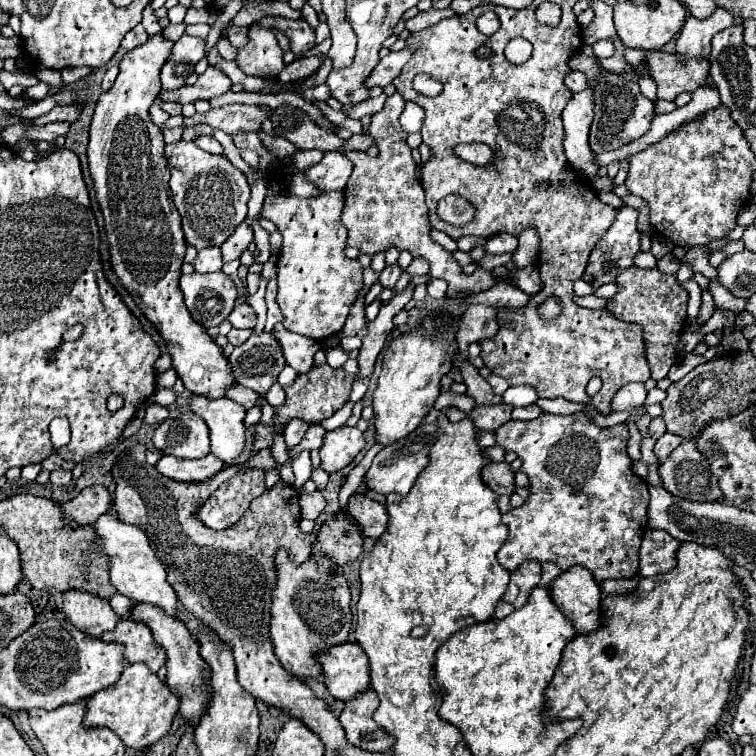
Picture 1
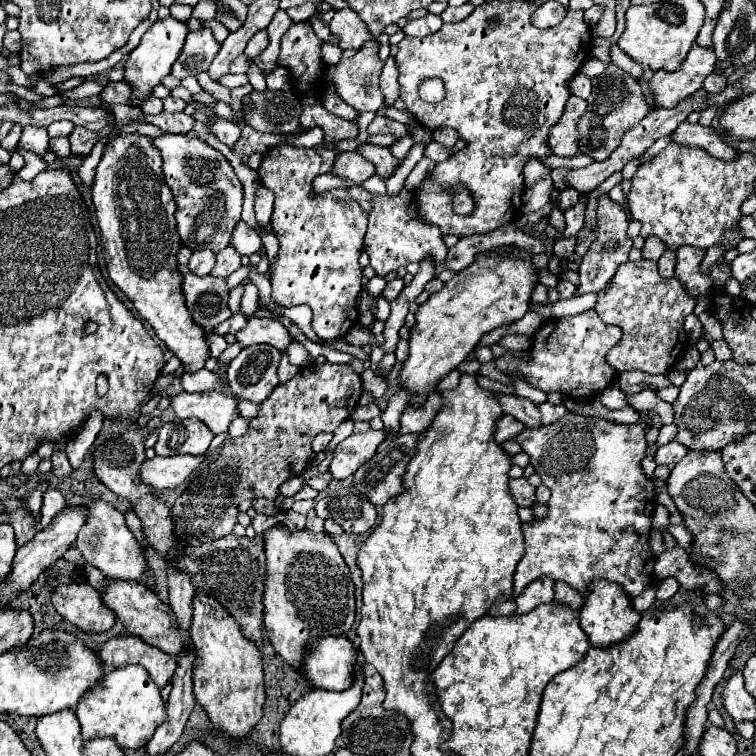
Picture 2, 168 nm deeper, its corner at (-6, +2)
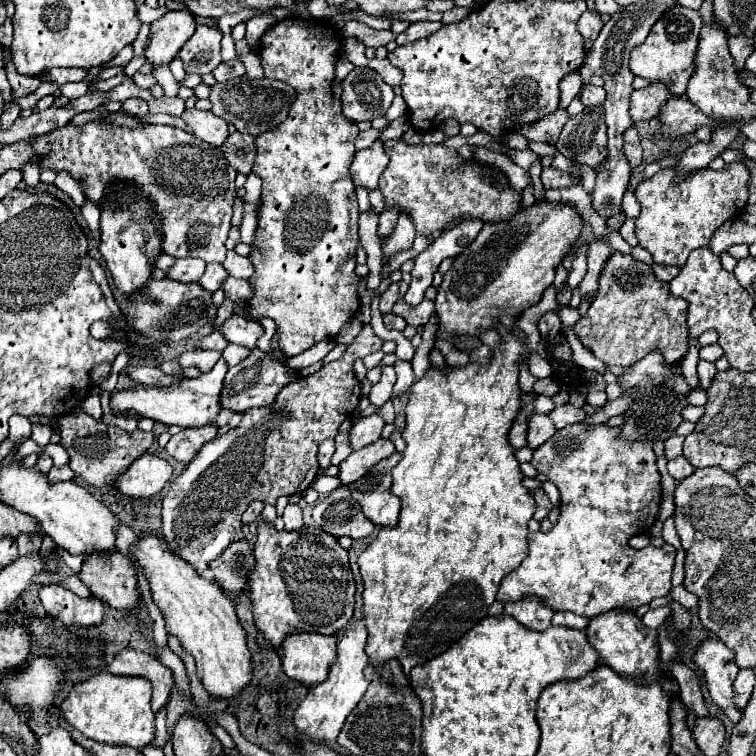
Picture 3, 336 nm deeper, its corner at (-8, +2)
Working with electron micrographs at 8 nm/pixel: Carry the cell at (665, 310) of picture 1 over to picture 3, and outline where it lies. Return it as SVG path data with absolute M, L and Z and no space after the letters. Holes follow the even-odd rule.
M629 254L609 256L599 278L599 292L587 314L575 324L575 334L599 360L629 368L643 356L659 350L665 364L679 362L687 352L687 302L669 292L669 282L655 278L653 270Z

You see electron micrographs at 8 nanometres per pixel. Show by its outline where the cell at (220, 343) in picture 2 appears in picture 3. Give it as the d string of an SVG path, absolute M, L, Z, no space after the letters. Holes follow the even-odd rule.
M195 350L195 352L185 352L179 357L179 364L183 368L187 366L197 366L203 372L209 372L211 366L215 366L215 362L221 358L221 352L217 350Z

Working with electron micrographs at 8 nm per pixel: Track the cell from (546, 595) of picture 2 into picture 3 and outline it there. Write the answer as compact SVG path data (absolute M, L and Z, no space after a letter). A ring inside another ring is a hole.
M525 596L523 600L517 602L507 602L505 604L505 614L515 616L521 624L525 624L531 630L545 630L551 626L553 618L553 608L543 604L539 596Z

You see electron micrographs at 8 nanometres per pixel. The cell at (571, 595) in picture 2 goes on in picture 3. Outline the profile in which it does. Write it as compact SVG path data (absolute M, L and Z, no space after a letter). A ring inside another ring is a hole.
M555 612L553 616L553 624L563 624L563 626L569 626L569 628L577 628L577 630L583 630L587 626L587 618L585 616L579 616L575 612Z

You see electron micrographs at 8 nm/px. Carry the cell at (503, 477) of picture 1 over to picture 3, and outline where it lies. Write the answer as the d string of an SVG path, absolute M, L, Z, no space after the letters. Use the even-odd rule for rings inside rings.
M537 488L537 490L529 490L531 492L531 496L533 496L533 500L535 500L535 520L543 520L547 514L549 514L549 510L551 510L551 502L549 502L549 498L547 498L547 494L541 490L541 488Z

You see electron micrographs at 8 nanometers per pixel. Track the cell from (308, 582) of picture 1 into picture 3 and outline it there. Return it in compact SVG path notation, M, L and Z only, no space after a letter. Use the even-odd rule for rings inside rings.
M257 524L253 546L255 570L249 576L249 592L257 628L275 650L295 632L337 634L353 616L355 580L349 568L347 550L323 528L303 526L295 532L279 532L269 524Z

